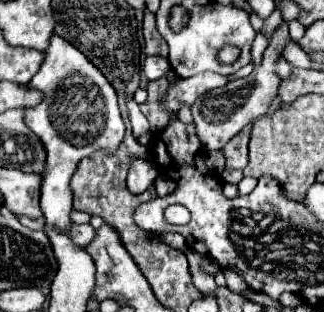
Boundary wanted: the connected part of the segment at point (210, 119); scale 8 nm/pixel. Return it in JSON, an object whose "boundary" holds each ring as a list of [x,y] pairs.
{"boundary":[[[283,20],[273,32],[267,50],[263,52],[261,64],[255,66],[255,72],[251,72],[249,78],[233,80],[227,86],[211,90],[211,92],[205,92],[203,96],[199,96],[195,100],[195,104],[191,106],[193,120],[195,120],[195,126],[197,126],[199,140],[203,142],[203,146],[207,150],[221,150],[243,126],[247,126],[255,118],[267,114],[273,98],[277,96],[277,88],[281,84],[281,78],[275,74],[275,66],[277,66],[277,60],[283,58],[283,50],[285,50],[285,46],[289,42],[291,42],[289,24]]]}

